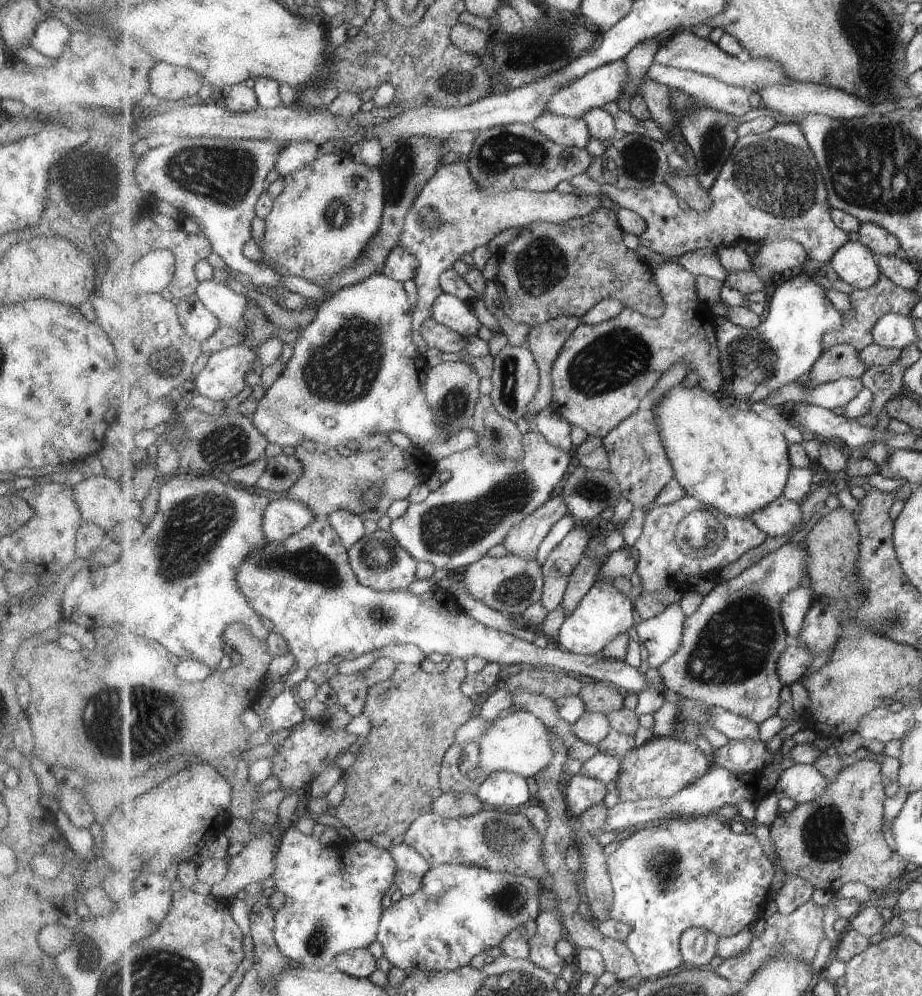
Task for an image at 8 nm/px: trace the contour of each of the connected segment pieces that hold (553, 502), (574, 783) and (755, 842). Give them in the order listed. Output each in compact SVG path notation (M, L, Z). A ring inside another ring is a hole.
M561 490L552 499L533 512L527 520L523 520L511 528L507 534L507 540L503 542L504 548L515 556L523 558L535 558L539 546L549 536L553 526L569 512L569 504L565 502Z
M579 771L569 777L564 789L572 817L577 820L595 804L601 804L607 796L607 786L602 780Z
M676 816L656 827L638 828L608 856L607 864L614 883L609 919L632 927L624 943L635 954L641 976L648 980L664 977L683 964L682 936L687 929L703 927L720 938L732 937L761 919L775 874L775 864L765 856L759 840L752 834L734 833L717 816Z

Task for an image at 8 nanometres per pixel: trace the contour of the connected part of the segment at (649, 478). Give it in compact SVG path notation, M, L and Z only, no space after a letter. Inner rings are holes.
M638 410L602 439L610 456L609 472L617 476L624 498L633 501L636 507L643 509L651 504L674 479L675 471L659 436L657 416L653 410Z

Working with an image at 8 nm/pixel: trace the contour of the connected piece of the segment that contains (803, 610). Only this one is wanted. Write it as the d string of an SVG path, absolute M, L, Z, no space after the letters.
M799 587L797 590L787 594L782 602L783 624L791 640L803 630L805 618L811 612L813 604L817 598L813 589L809 587Z

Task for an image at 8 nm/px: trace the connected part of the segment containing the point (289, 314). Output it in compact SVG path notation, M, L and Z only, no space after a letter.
M255 285L249 286L249 290L245 292L248 298L255 302L260 310L267 316L267 319L274 323L277 328L284 330L297 330L309 326L317 316L318 308L325 300L308 299L305 308L289 309L279 306L278 299L273 301L273 298L260 294L255 290Z

